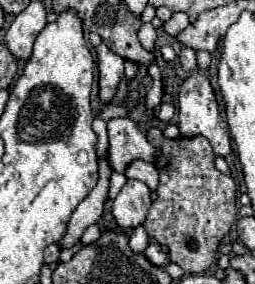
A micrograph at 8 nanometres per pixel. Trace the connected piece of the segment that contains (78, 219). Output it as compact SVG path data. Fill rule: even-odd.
M102 159L100 161L98 185L92 189L92 193L74 211L74 215L72 215L72 219L68 223L68 231L66 231L64 239L60 241L60 249L68 249L76 241L80 241L82 233L90 225L98 223L98 219L102 217L102 209L104 209L104 203L108 199L108 179L110 179L110 173L112 173L112 167L110 167L108 159Z

